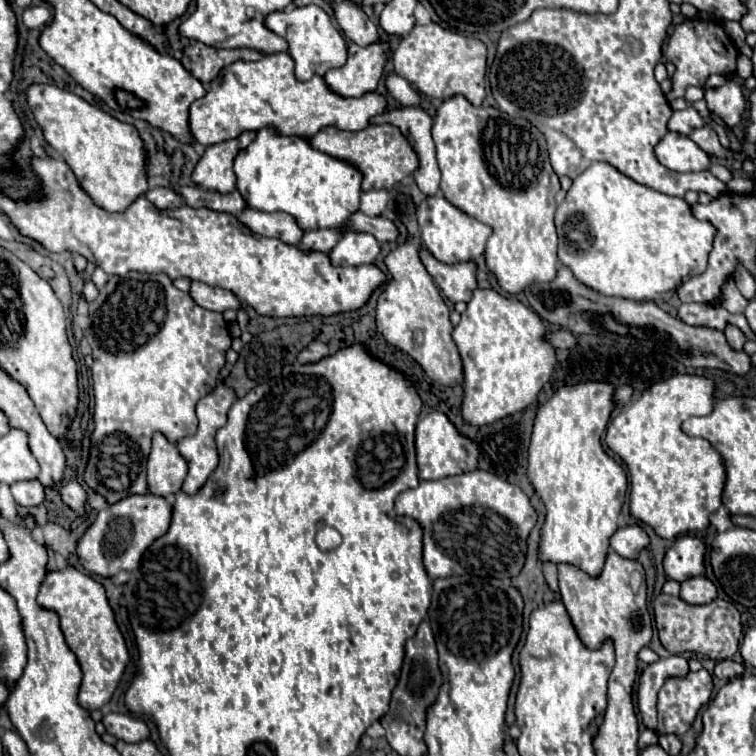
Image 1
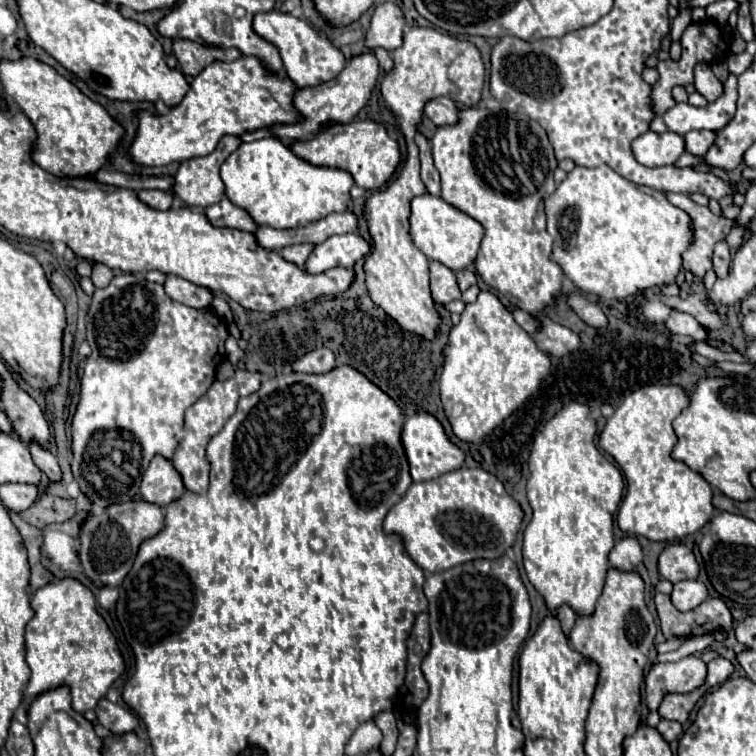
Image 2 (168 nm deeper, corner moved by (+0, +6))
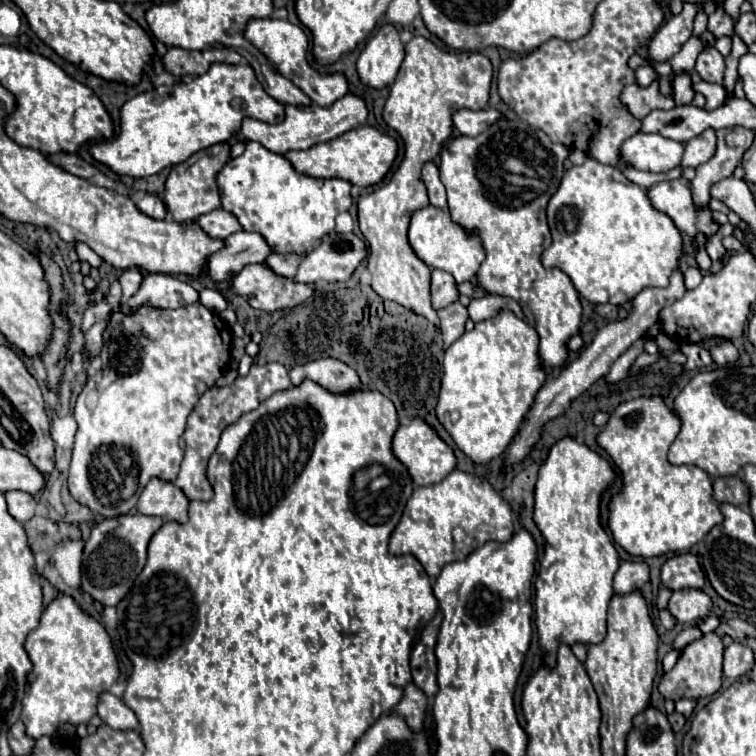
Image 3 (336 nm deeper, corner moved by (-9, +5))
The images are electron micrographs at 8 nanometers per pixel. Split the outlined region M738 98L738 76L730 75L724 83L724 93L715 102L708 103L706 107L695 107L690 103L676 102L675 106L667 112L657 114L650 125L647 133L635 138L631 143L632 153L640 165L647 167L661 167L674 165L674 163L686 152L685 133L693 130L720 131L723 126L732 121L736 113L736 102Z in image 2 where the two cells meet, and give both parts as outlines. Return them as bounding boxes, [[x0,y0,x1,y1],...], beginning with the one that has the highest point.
[[650,74,738,136],[631,131,686,167]]

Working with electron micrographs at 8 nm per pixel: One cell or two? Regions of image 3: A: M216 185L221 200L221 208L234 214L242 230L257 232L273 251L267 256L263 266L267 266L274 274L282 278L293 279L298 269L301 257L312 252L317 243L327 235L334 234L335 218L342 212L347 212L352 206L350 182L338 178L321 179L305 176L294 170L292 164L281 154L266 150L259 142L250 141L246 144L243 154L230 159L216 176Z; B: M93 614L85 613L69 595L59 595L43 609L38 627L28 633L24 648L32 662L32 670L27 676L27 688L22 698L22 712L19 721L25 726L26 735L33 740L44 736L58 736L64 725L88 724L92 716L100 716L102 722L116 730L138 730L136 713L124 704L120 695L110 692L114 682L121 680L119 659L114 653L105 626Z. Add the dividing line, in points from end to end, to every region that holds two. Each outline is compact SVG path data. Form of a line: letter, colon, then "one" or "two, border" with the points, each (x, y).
A: two, border (273, 253), (292, 253), (300, 257)
B: two, border (108, 691), (103, 691), (97, 697), (97, 713)

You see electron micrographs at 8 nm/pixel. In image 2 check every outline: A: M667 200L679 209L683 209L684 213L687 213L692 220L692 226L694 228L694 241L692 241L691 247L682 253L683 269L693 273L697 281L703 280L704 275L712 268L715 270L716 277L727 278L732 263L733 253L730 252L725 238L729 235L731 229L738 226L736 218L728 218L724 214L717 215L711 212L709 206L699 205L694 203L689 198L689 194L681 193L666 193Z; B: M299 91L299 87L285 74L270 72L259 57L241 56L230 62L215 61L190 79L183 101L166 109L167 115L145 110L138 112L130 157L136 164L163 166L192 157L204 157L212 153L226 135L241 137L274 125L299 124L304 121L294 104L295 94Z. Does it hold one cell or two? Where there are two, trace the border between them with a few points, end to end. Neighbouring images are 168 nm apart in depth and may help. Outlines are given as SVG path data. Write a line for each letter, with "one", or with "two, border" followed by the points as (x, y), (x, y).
A: two, border (724, 240), (720, 240), (714, 246), (712, 267)
B: one

